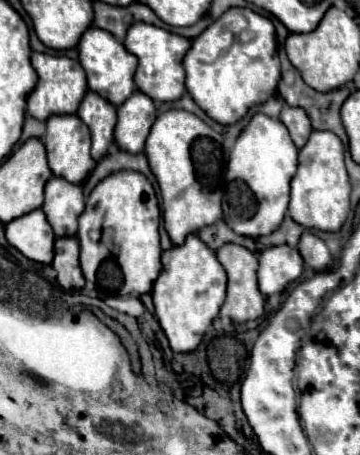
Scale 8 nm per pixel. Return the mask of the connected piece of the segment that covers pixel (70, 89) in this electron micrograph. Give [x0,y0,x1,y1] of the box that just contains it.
[28,53,86,121]

